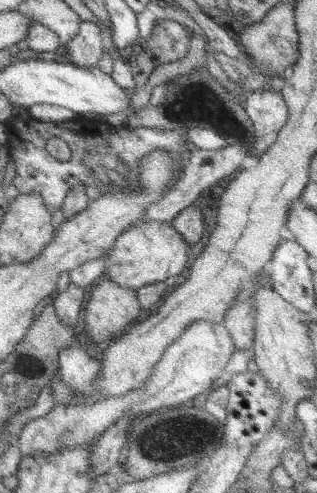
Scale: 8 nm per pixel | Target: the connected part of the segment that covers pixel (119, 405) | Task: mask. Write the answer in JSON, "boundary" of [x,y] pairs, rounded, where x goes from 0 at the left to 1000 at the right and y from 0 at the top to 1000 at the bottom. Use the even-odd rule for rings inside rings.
{"boundary":[[[650,649],[603,653],[533,702],[521,704],[473,763],[438,787],[388,803],[315,807],[243,824],[174,819],[136,848],[91,852],[73,864],[50,886],[54,913],[63,925],[155,925],[189,911],[262,907],[287,895],[300,899],[325,874],[338,874],[338,868],[388,846],[442,846],[508,828],[571,826],[590,811],[609,819],[615,805],[666,787],[669,775],[700,761],[703,746],[735,714],[729,684],[703,659]]]}

